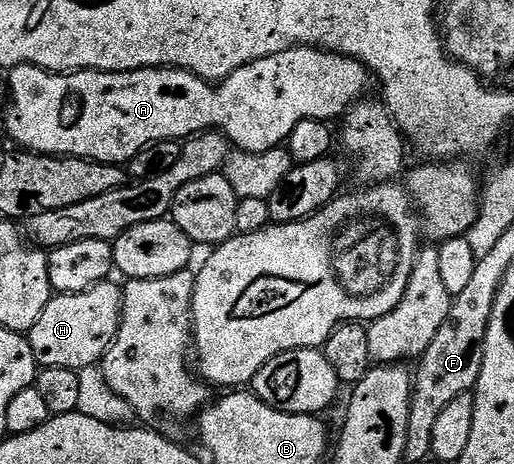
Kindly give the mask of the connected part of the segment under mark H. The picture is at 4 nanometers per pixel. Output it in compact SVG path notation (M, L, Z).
M112 280L100 282L94 288L77 294L56 294L46 304L46 308L42 308L42 316L38 316L38 324L34 324L34 328L26 335L37 363L41 367L70 368L79 372L87 366L97 365L103 359L114 340L116 329L120 327L122 290L119 285L115 286L114 282Z

